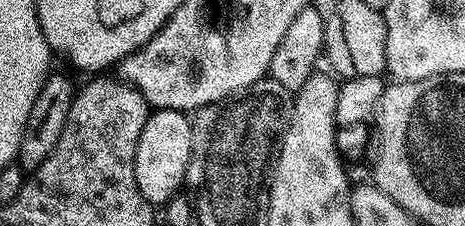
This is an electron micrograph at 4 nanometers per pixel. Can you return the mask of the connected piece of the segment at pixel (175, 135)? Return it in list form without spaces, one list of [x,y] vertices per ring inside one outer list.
[[[161,108],[148,115],[145,130],[141,130],[141,138],[137,142],[135,173],[141,194],[152,206],[166,205],[168,200],[180,195],[187,178],[192,146],[193,134],[188,113]]]

